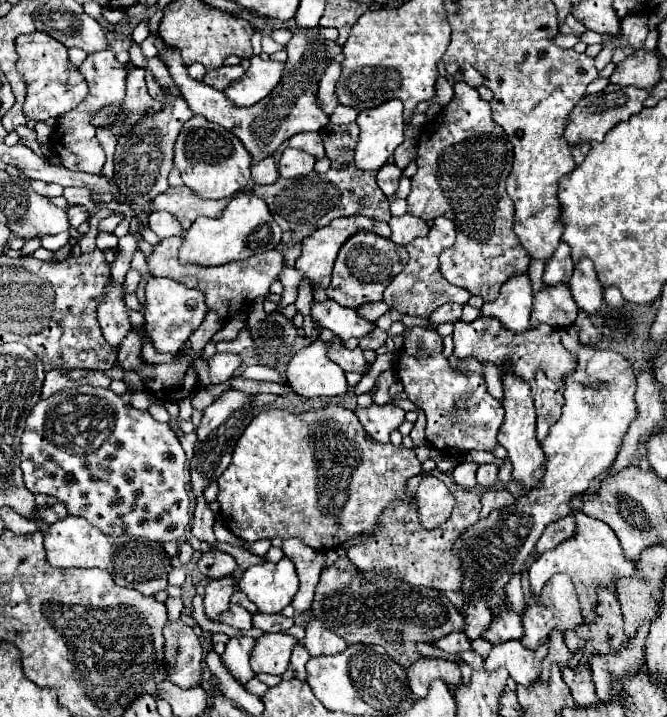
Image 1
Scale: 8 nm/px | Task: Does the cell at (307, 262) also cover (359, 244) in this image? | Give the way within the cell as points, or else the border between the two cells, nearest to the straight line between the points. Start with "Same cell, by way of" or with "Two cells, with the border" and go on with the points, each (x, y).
Two cells, with the border (329, 284), (331, 283), (332, 271), (339, 250), (352, 235), (361, 230), (370, 230), (375, 232), (375, 234), (379, 234), (379, 236), (386, 237)

